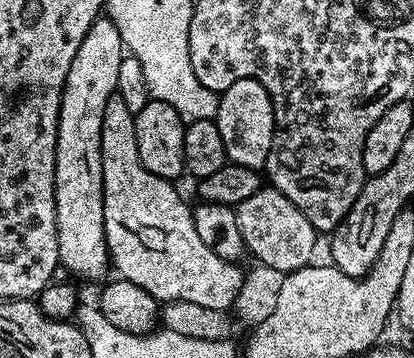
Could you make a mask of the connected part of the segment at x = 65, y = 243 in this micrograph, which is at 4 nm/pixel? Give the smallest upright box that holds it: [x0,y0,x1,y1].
[56,16,124,278]

